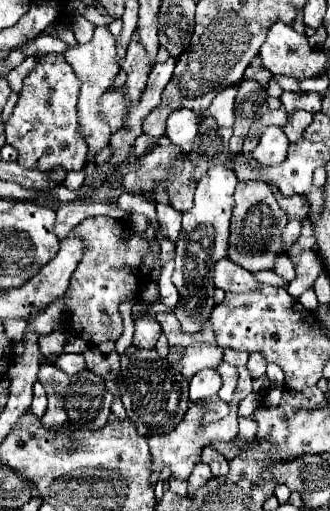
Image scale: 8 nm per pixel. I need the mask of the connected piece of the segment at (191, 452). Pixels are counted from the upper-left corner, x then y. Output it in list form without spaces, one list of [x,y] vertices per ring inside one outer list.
[[[238,393],[233,395],[233,398],[229,404],[231,412],[219,420],[219,422],[213,422],[209,426],[203,426],[201,424],[201,418],[203,418],[203,406],[201,404],[191,404],[187,414],[183,416],[183,422],[179,422],[179,426],[175,426],[175,430],[171,430],[171,434],[157,434],[155,438],[149,438],[149,448],[151,448],[151,470],[153,472],[161,472],[163,468],[171,468],[171,476],[177,478],[177,480],[187,480],[187,476],[191,474],[193,466],[195,466],[195,460],[199,460],[199,454],[201,454],[201,448],[205,448],[209,442],[229,442],[237,436],[237,408],[233,406],[237,405],[237,402],[241,401]]]

